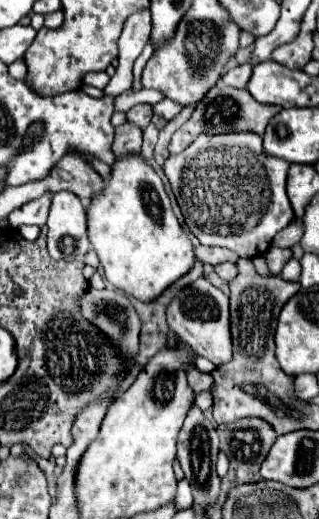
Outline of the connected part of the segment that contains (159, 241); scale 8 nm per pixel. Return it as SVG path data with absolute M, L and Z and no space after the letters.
M122 156L112 164L110 180L106 180L106 188L100 196L92 198L88 212L88 238L94 252L104 266L106 280L114 284L128 296L134 296L140 302L154 302L168 286L186 276L194 266L194 248L186 232L180 228L178 218L172 212L170 198L164 192L160 176L138 156Z

